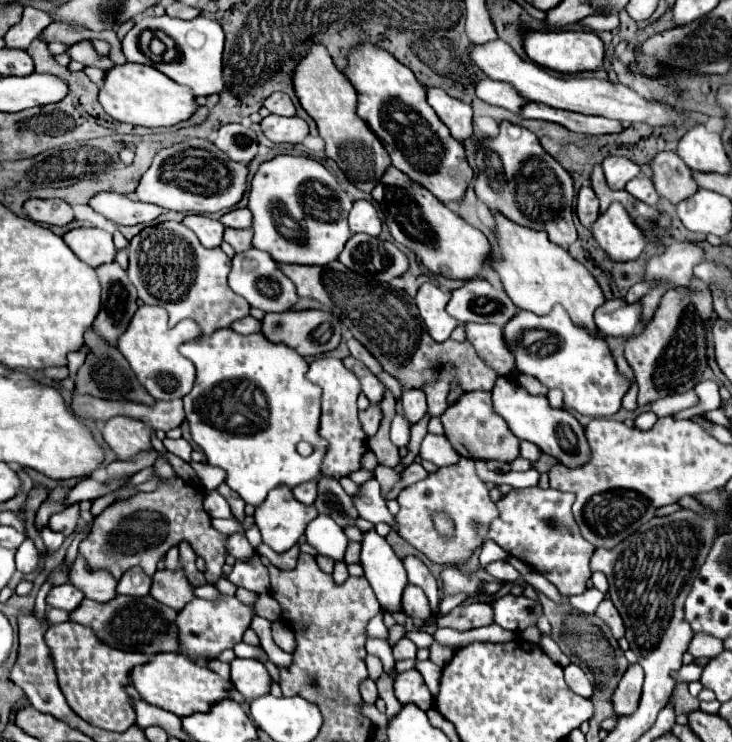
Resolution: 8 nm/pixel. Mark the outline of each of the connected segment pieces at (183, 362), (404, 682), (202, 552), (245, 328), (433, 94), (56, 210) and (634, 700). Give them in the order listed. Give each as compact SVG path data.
M142 305L136 311L134 319L130 321L130 327L122 335L122 339L118 339L118 351L126 357L136 379L146 387L146 391L154 399L168 401L168 399L188 395L194 387L196 369L186 357L182 357L178 353L178 347L182 343L194 341L200 335L202 335L202 331L192 319L180 321L176 327L168 327L168 313L162 307Z
M410 669L410 671L404 671L404 673L396 675L396 679L394 679L394 695L402 705L414 703L422 711L428 711L432 707L432 699L434 699L430 695L422 675L416 669Z
M176 477L176 479L166 479L164 483L160 483L154 491L150 493L136 493L134 497L126 499L126 501L118 501L118 503L112 503L110 507L104 509L104 513L100 517L94 519L94 525L92 525L92 531L90 535L80 543L80 553L86 557L86 561L90 563L90 567L98 567L98 569L106 569L110 571L116 579L120 579L130 567L134 565L140 565L148 575L154 575L156 571L156 565L158 561L174 547L178 545L180 541L188 541L190 547L194 549L194 553L198 557L202 557L206 561L206 579L208 583L216 581L218 577L222 577L222 565L224 565L224 559L228 555L226 551L226 541L228 541L228 535L222 535L220 531L216 531L212 527L212 519L210 515L204 511L202 507L202 501L204 501L204 491L202 487L198 485L190 485L186 483L184 479Z
M244 317L244 319L238 319L238 321L234 321L232 325L230 325L230 329L232 331L236 331L236 333L240 333L240 335L250 335L250 333L256 333L258 331L258 319L254 319L254 317Z
M438 87L426 89L426 97L430 107L436 111L440 121L450 129L452 137L464 141L472 137L472 107L450 97L446 91Z
M30 199L24 203L24 211L34 223L64 227L74 221L72 207L62 199Z
M638 663L630 665L612 695L614 717L626 717L636 711L642 693L642 681L644 681L642 667Z

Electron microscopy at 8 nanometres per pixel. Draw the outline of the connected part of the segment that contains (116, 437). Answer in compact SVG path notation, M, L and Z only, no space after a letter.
M112 417L102 427L102 437L118 459L126 461L138 455L142 449L152 449L150 445L152 429L130 417Z

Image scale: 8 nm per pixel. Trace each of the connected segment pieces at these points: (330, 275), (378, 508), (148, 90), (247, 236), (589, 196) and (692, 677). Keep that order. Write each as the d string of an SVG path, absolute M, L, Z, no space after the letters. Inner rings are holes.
M334 261L326 267L277 265L288 279L292 279L300 297L310 297L326 305L328 311L352 331L354 339L358 339L378 359L378 363L382 363L382 369L400 381L404 391L424 391L430 417L440 417L446 411L452 381L456 381L462 391L492 391L498 373L486 367L468 341L434 341L420 319L414 299L406 291L394 289L392 285L376 279L364 279L362 275L344 267L340 261Z
M376 479L362 485L360 495L354 497L354 505L356 505L362 519L372 521L372 523L388 523L394 531L398 529L394 515L388 511L386 501L380 495L380 485Z
M138 63L116 65L114 69L110 69L106 73L98 99L102 109L116 121L142 127L172 127L176 123L188 121L198 109L196 97L188 87L182 87L160 71Z
M226 229L224 241L230 243L236 253L242 253L242 251L252 249L252 237L254 237L252 229L246 229L246 231L230 231L230 229Z
M582 187L578 191L578 203L576 203L576 215L584 227L590 227L600 211L598 211L598 197L594 195L592 187Z
M690 663L684 665L678 673L676 673L676 683L690 683L690 681L698 681L702 677L702 665L700 663Z

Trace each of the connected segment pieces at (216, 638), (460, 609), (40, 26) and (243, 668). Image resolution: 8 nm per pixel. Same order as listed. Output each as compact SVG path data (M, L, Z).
M220 595L218 599L192 599L176 619L178 625L178 639L182 643L182 653L194 661L210 661L220 651L232 649L236 643L242 641L244 631L250 627L254 611L250 605L240 603L236 597Z
M478 601L470 605L458 605L456 609L438 619L438 627L450 627L456 631L468 631L490 623L492 623L492 607L488 603Z
M25 6L22 15L22 21L14 25L6 35L6 47L10 49L28 49L28 45L38 37L48 25L52 23L50 15L44 11L38 11L32 6Z
M234 659L232 663L232 683L248 699L270 693L270 675L266 667L256 659Z

